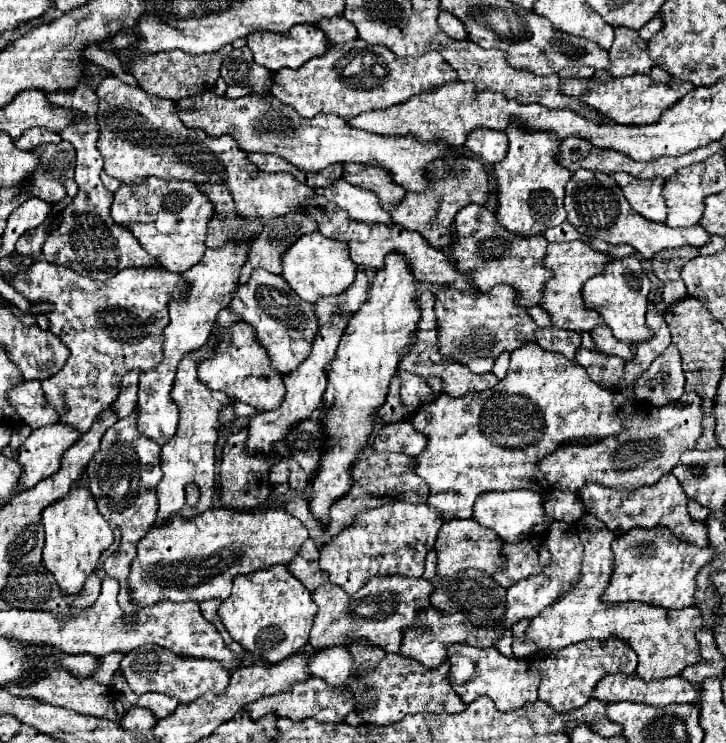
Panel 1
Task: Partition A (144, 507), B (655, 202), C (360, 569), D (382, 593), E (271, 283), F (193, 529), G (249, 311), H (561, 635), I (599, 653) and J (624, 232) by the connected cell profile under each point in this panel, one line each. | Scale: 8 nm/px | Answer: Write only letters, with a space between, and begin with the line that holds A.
A
B
C
D
E G
F
H
I
J

